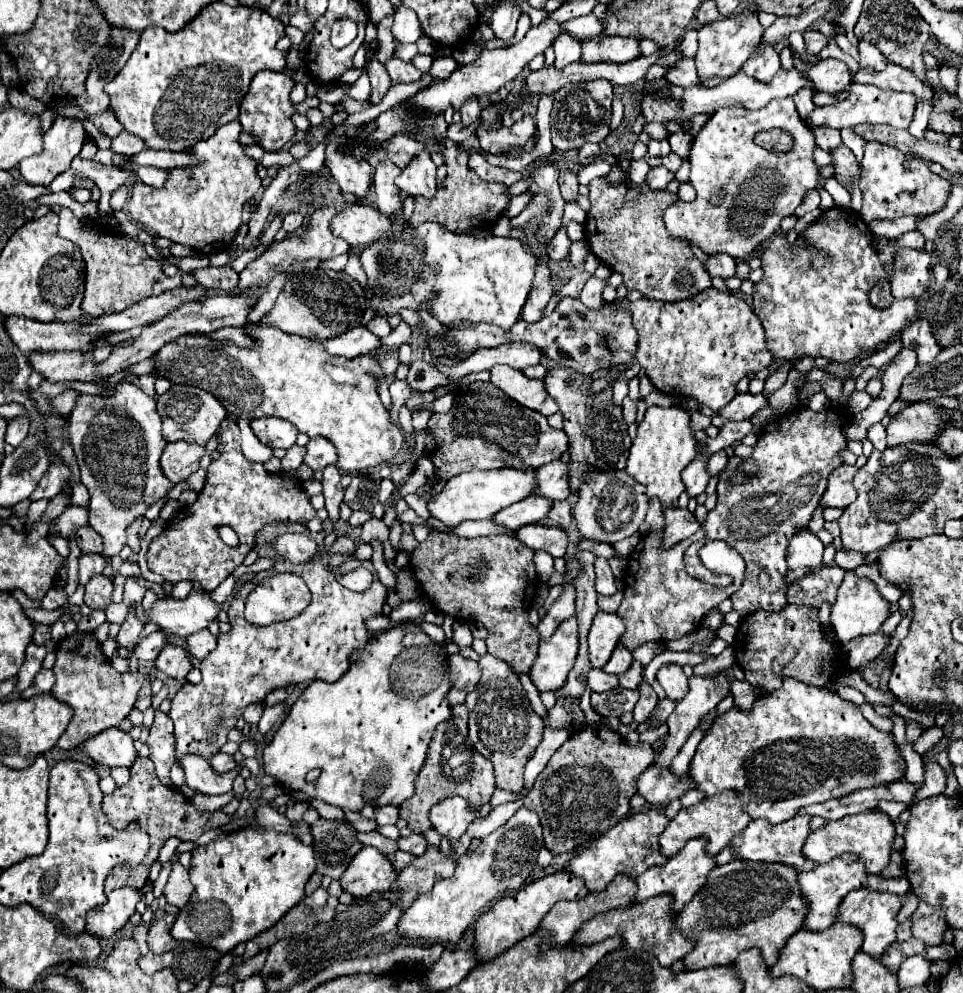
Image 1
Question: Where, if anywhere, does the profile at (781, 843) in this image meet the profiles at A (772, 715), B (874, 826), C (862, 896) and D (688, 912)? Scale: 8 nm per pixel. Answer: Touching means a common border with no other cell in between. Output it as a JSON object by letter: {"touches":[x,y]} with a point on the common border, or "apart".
{"A":{"touches":[774,823]},"B":{"touches":[802,852]},"C":"apart","D":{"touches":[769,862]}}

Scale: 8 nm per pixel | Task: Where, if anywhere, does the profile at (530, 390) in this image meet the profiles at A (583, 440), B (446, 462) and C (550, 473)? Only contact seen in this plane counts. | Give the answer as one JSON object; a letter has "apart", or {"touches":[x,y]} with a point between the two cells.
{"A":{"touches":[549,395]},"B":{"touches":[516,400]},"C":"apart"}

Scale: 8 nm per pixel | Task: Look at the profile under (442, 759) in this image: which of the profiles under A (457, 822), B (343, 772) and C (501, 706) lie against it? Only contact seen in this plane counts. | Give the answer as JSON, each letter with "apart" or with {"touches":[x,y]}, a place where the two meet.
{"A":{"touches":[449,797]},"B":{"touches":[419,772]},"C":{"touches":[483,756]}}

